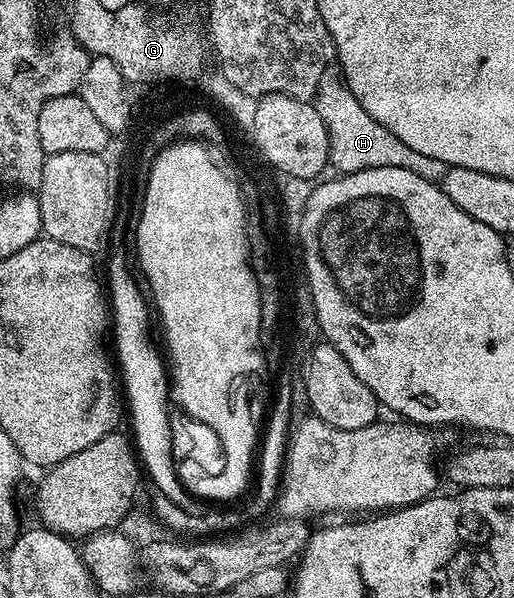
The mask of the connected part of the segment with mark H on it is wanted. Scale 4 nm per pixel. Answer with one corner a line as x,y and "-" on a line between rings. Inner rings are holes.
337,62
330,63
328,69
324,69
324,77
320,77
320,85
312,102
320,113
320,121
324,121
328,129
329,164
339,175
360,173
364,169
408,169
408,173
416,173
416,177
424,177
424,181
438,183
448,170
446,164
436,157
424,157
424,153
408,149
408,145
404,145
400,137
388,133
388,129
384,129
380,121
368,117
364,105
360,105
360,101
356,101
356,97
350,92

